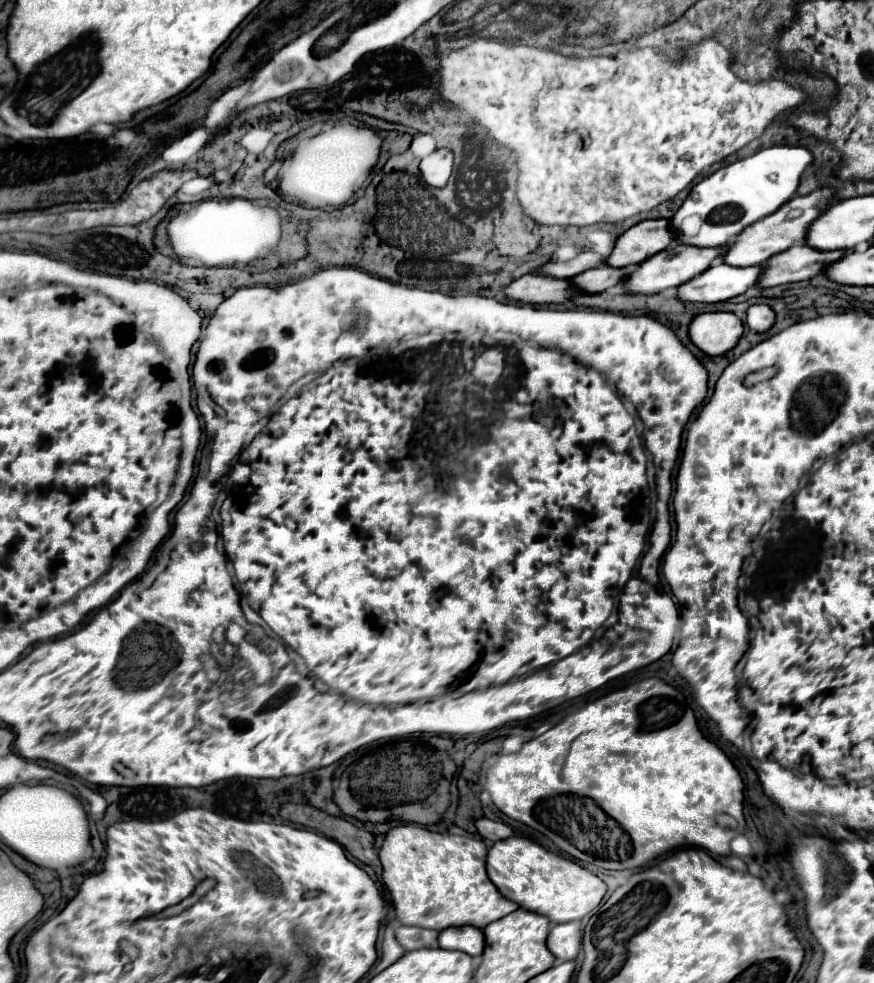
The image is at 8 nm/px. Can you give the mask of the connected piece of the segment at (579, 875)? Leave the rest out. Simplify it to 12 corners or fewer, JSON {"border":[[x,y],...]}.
{"border":[[526,837],[496,841],[488,877],[550,923],[582,919],[604,881]]}

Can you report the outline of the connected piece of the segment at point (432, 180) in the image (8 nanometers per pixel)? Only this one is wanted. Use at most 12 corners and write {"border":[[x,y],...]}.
{"border":[[436,149],[422,159],[428,185],[444,187],[454,165],[450,149]]}

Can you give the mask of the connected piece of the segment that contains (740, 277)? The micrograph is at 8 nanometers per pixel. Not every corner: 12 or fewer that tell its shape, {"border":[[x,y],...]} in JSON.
{"border":[[716,261],[676,287],[682,303],[718,303],[756,285],[760,267]]}

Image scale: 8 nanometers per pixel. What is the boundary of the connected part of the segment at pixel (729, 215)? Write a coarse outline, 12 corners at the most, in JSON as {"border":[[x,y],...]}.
{"border":[[776,145],[694,185],[676,243],[726,245],[796,193],[808,149]]}

